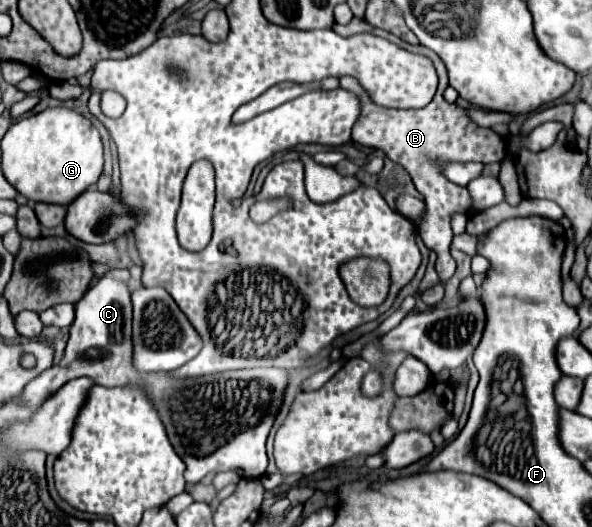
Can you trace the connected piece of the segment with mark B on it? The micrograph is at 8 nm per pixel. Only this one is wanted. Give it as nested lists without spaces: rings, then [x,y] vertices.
[[[355,19],[349,25],[333,25],[333,31],[337,35],[355,35],[355,33],[371,33],[371,35],[383,35],[385,39],[389,39],[391,43],[399,45],[401,49],[407,49],[411,53],[419,53],[425,55],[433,61],[437,75],[439,75],[439,89],[433,97],[433,101],[423,107],[423,109],[389,109],[389,107],[381,107],[377,103],[373,103],[373,99],[365,92],[356,79],[350,76],[343,76],[339,79],[340,87],[343,89],[351,89],[355,93],[363,105],[363,113],[357,119],[355,127],[353,127],[353,135],[351,139],[359,145],[365,147],[373,147],[373,149],[381,149],[393,163],[399,163],[413,179],[415,189],[423,195],[425,199],[425,207],[427,207],[427,217],[421,223],[419,235],[423,239],[423,243],[437,253],[437,273],[439,277],[445,281],[455,273],[455,259],[449,253],[451,247],[451,219],[457,213],[463,215],[471,215],[471,195],[467,191],[467,187],[461,185],[453,185],[451,181],[447,181],[437,167],[431,163],[431,159],[439,159],[439,161],[481,161],[481,163],[493,163],[493,161],[501,161],[505,155],[505,139],[499,137],[495,131],[485,129],[475,125],[463,107],[447,103],[443,99],[443,91],[447,87],[447,71],[443,61],[427,47],[421,45],[409,45],[405,41],[401,41],[399,37],[375,29],[371,27],[365,19]]]

